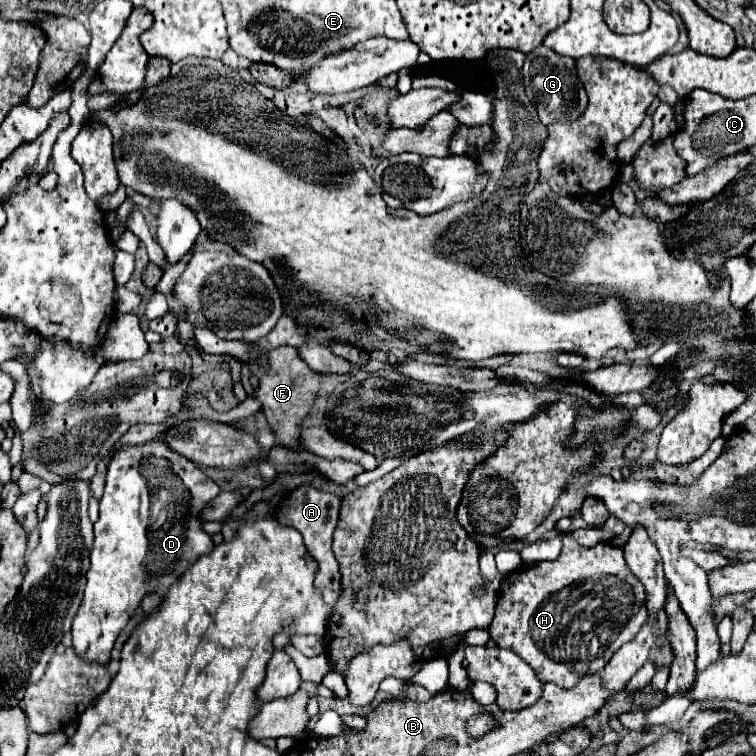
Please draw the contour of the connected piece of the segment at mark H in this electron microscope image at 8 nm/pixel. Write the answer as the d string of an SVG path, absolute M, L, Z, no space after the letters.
M564 538L564 548L558 560L524 564L504 576L498 590L496 614L488 632L500 648L510 648L522 656L542 682L572 688L582 676L598 674L608 664L610 656L638 634L646 624L644 598L642 584L638 584L638 578L626 568L622 548L614 548L608 542L584 548L570 538Z

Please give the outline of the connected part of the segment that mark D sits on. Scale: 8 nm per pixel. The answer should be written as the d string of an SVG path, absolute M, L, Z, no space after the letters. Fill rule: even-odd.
M146 442L130 448L122 448L110 460L104 496L100 500L100 518L94 524L94 546L90 552L90 570L88 584L84 590L84 598L80 610L72 624L72 640L76 652L88 662L106 664L110 660L110 650L124 630L132 614L138 610L144 596L156 592L158 588L174 586L200 556L210 554L214 550L214 542L210 534L204 532L204 522L198 520L198 514L204 506L216 498L220 492L218 484L208 478L198 466L170 452L166 444Z

